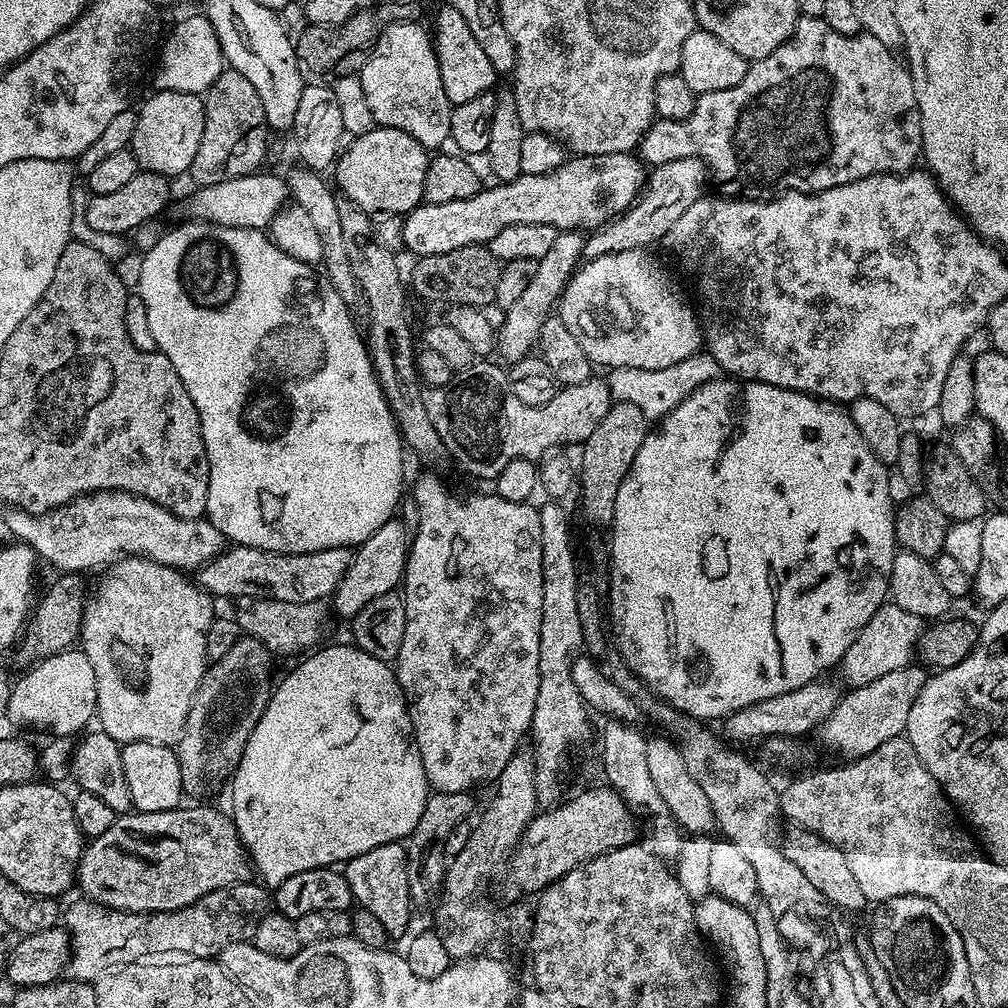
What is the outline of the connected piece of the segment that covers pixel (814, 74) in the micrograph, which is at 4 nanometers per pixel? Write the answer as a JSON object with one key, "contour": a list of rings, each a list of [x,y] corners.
{"contour":[[[801,16],[791,38],[782,42],[782,46],[778,46],[774,54],[766,54],[766,58],[751,61],[746,70],[746,78],[742,78],[738,86],[730,86],[730,90],[699,93],[691,116],[687,116],[685,120],[657,119],[641,138],[638,155],[648,166],[674,162],[678,158],[698,158],[703,164],[707,164],[709,173],[715,179],[717,176],[722,183],[744,184],[742,196],[745,200],[771,200],[773,196],[782,196],[785,192],[821,192],[883,172],[911,172],[917,167],[916,159],[919,161],[922,156],[922,126],[918,114],[918,98],[914,94],[914,82],[908,73],[908,65],[896,55],[893,49],[882,46],[882,42],[878,42],[878,38],[874,38],[869,32],[862,30],[857,36],[843,36],[838,34],[838,30],[830,30],[830,26],[821,17]]]}

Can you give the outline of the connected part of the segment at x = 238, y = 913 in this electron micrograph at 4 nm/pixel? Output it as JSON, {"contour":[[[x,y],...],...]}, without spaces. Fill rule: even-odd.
{"contour":[[[241,882],[226,886],[198,898],[190,906],[173,912],[123,912],[96,904],[93,900],[79,898],[72,904],[72,909],[62,916],[63,927],[67,928],[72,938],[72,957],[68,959],[67,975],[73,980],[95,982],[109,972],[123,968],[125,964],[139,964],[149,958],[164,958],[167,952],[177,952],[180,958],[216,958],[226,946],[234,942],[251,941],[254,930],[262,918],[270,911],[270,892],[263,883]]]}

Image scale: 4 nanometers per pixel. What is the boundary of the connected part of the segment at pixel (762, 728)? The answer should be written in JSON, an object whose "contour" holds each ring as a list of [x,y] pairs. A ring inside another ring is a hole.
{"contour":[[[823,679],[813,680],[806,686],[798,686],[798,690],[790,690],[786,694],[778,694],[778,698],[766,698],[766,702],[754,702],[754,706],[746,706],[737,712],[731,712],[723,721],[723,735],[732,740],[757,740],[763,742],[769,736],[791,736],[801,738],[807,732],[813,733],[829,715],[831,715],[841,693],[836,692],[832,684],[824,684]]]}

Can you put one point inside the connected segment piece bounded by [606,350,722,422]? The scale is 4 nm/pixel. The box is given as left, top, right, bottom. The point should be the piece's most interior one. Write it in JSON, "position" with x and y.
{"position":[657,393]}

